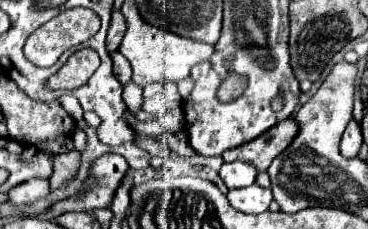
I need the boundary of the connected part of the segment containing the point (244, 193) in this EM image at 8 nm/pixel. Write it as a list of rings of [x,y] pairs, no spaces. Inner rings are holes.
[[[249,185],[245,189],[229,191],[227,199],[229,199],[231,207],[239,209],[241,213],[263,213],[269,209],[273,195],[271,195],[271,189],[263,189],[259,185]]]

